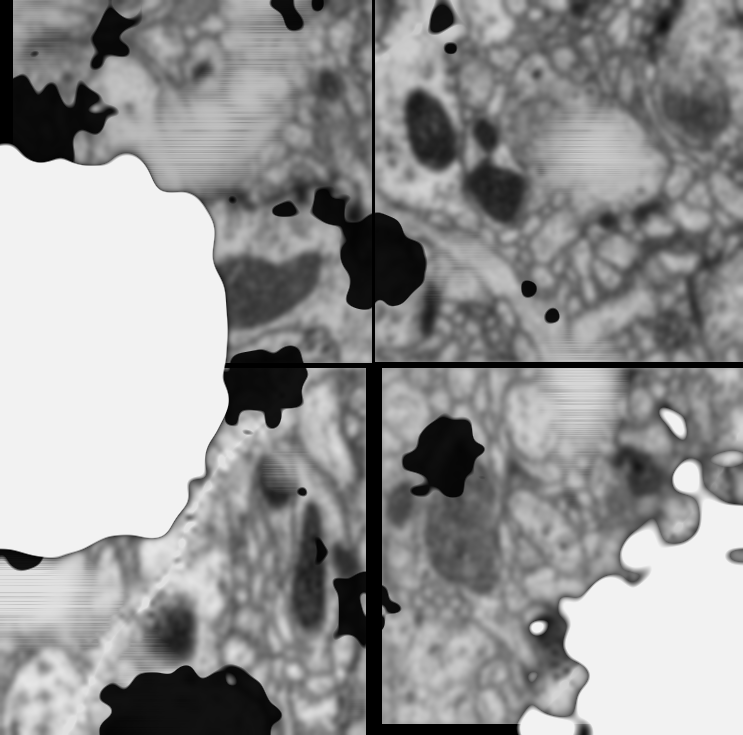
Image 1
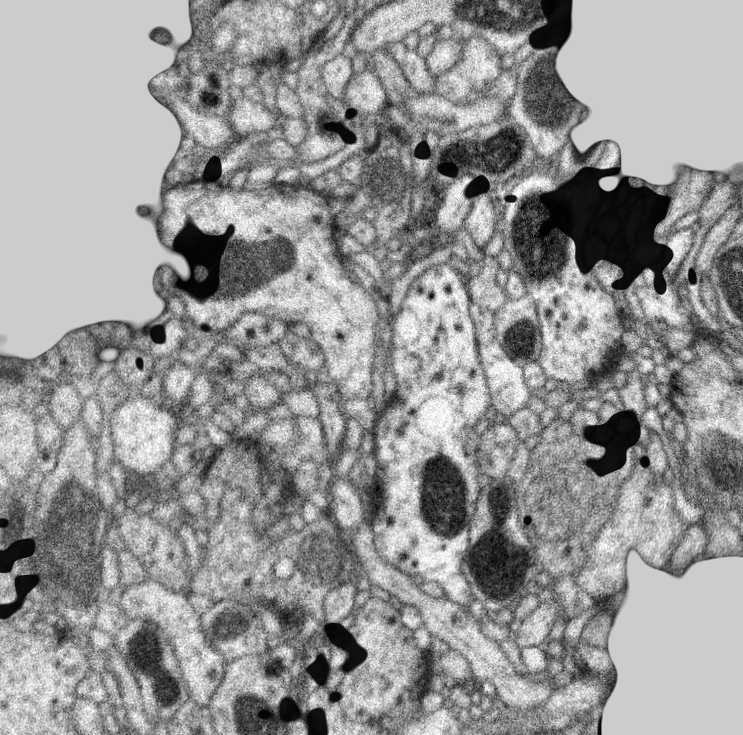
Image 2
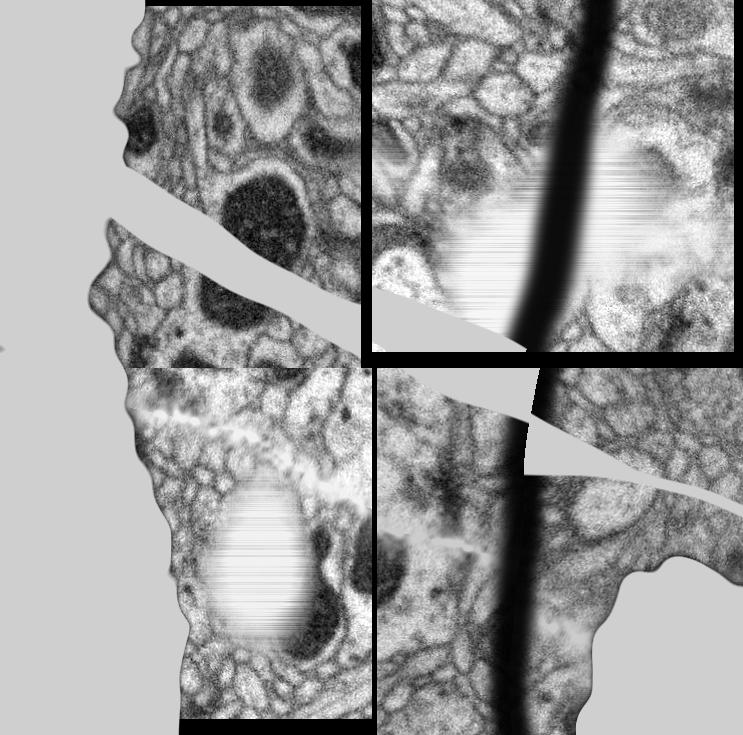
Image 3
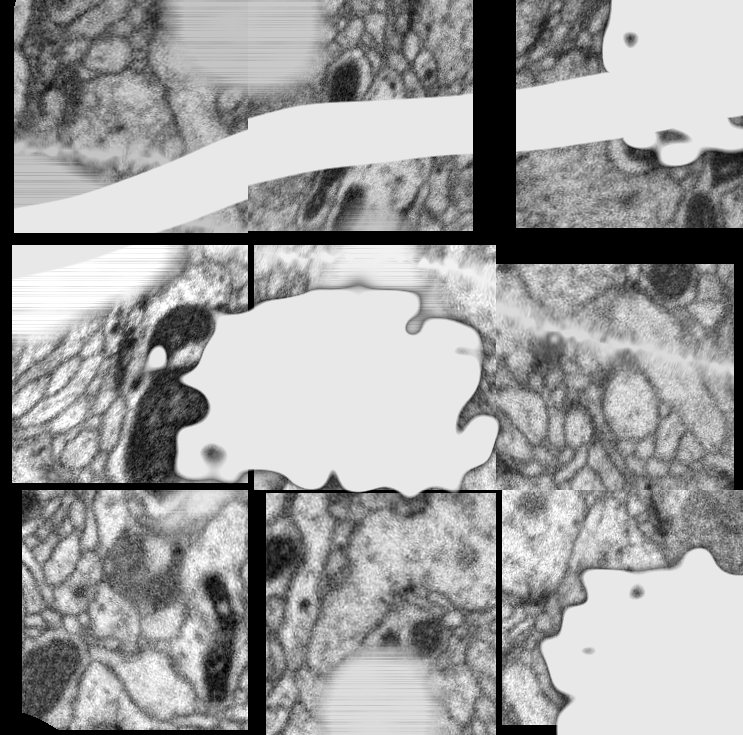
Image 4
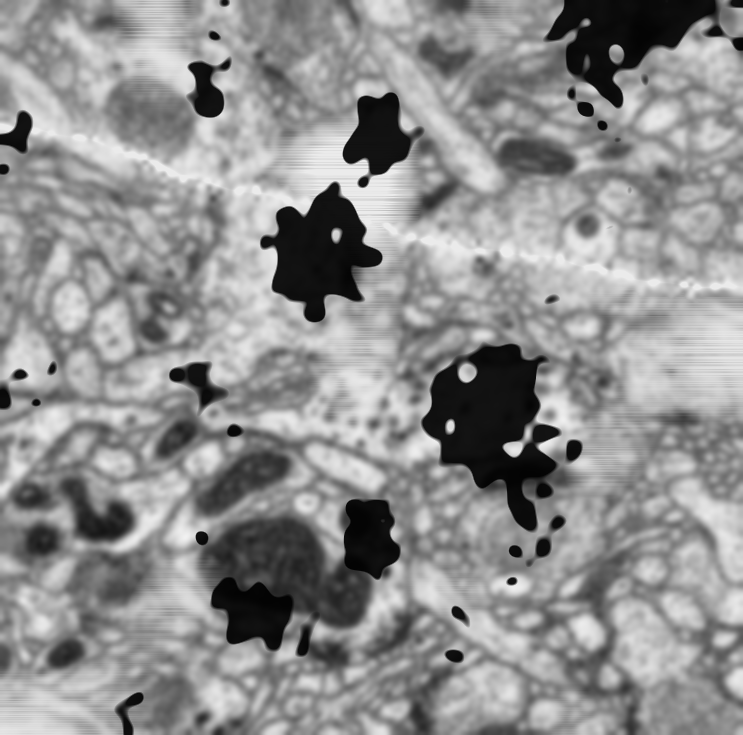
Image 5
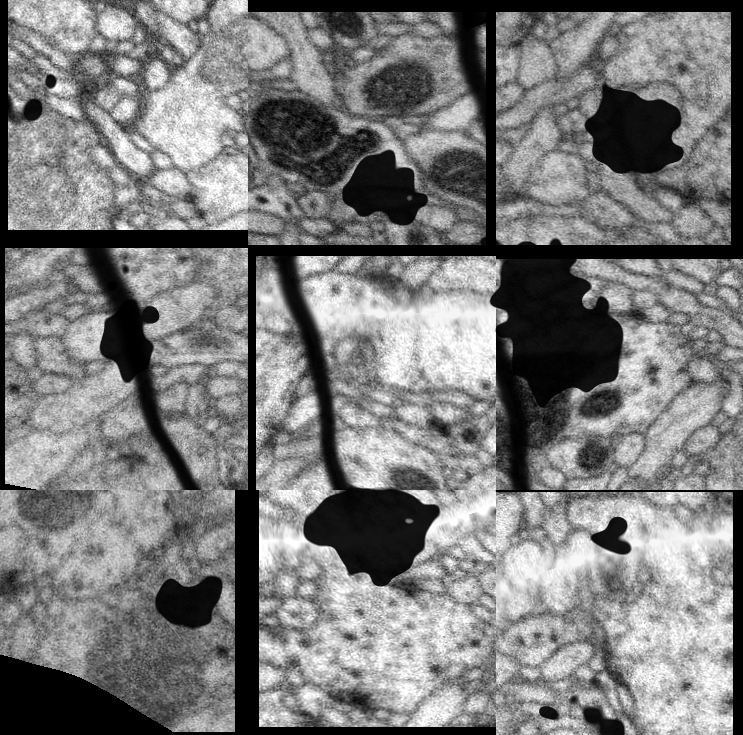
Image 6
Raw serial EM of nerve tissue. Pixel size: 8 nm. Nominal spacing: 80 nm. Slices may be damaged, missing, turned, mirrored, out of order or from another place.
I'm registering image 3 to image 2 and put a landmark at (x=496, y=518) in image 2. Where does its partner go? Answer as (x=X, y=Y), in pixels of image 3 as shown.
(x=319, y=575)

